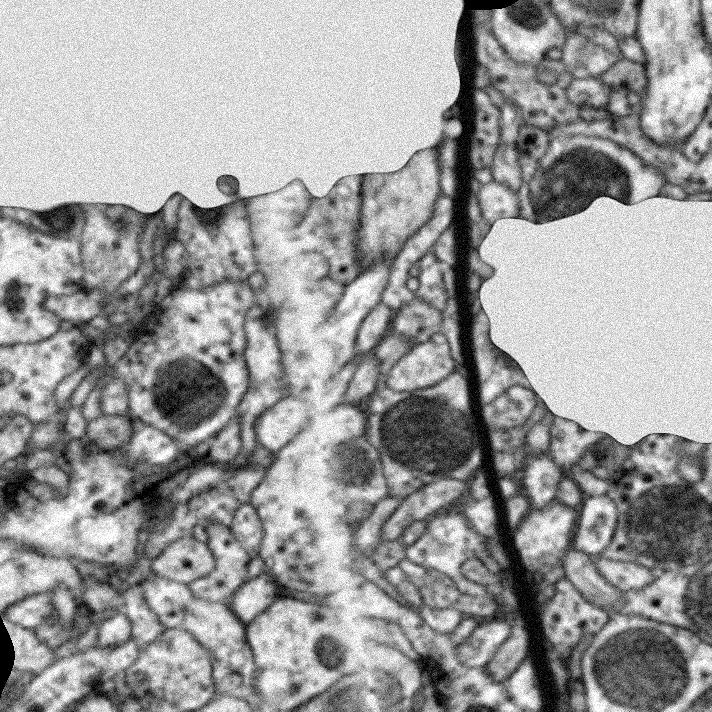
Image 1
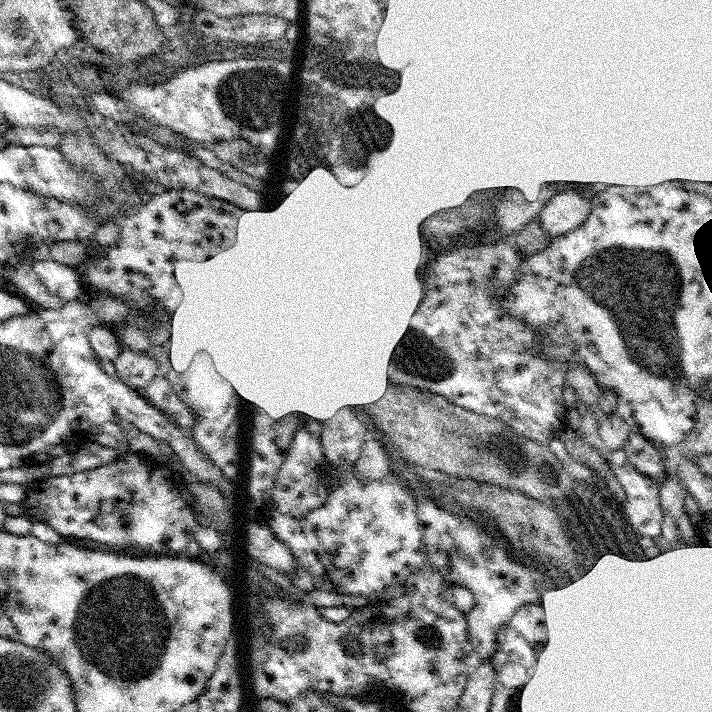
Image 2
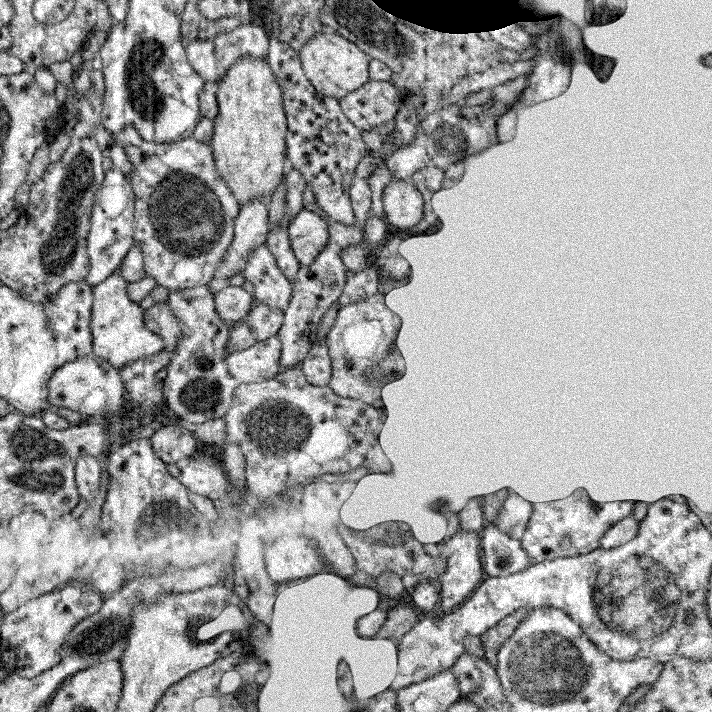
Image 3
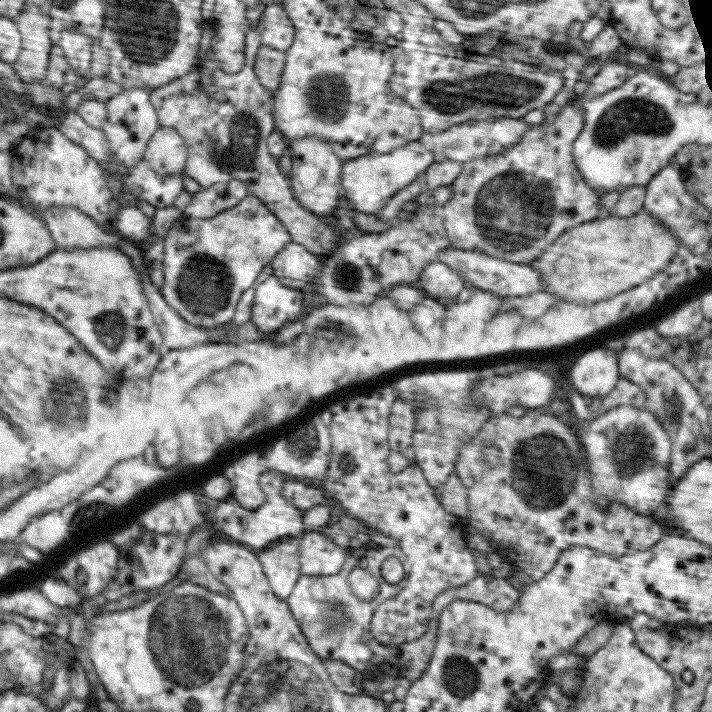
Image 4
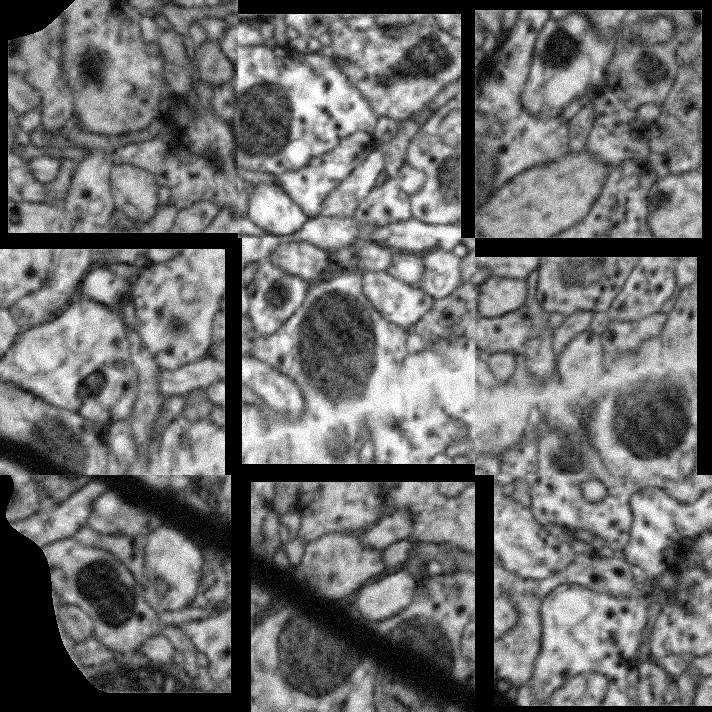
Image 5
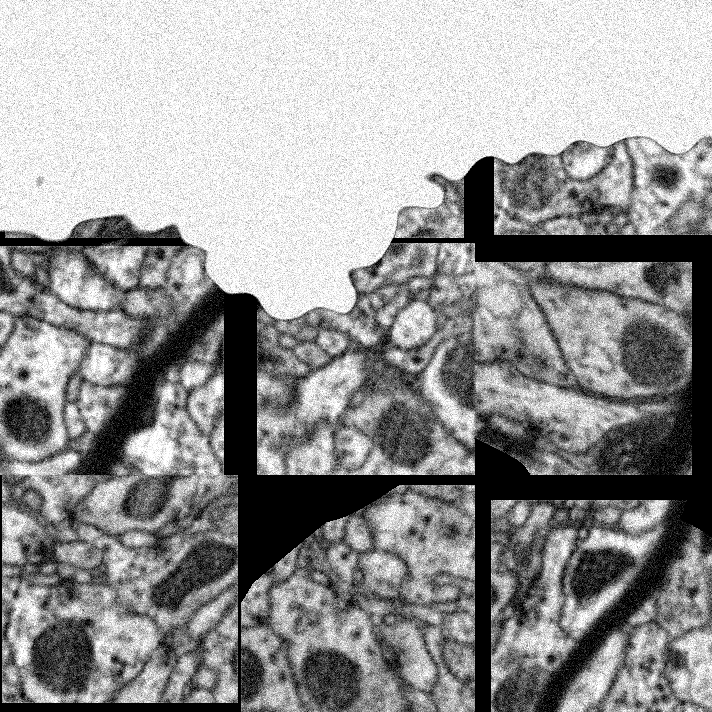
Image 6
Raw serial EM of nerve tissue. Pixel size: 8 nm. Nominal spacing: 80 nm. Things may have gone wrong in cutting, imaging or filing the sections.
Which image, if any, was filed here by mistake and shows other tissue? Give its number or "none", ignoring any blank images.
2

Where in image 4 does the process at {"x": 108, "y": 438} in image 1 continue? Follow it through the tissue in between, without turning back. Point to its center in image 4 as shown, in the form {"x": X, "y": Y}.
{"x": 268, "y": 66}

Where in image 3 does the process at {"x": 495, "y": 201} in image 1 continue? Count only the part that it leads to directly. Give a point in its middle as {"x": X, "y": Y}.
{"x": 404, "y": 205}

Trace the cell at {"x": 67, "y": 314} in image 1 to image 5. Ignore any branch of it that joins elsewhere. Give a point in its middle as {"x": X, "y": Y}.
{"x": 398, "y": 77}

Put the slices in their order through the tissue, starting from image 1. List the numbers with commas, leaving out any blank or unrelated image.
1, 5, 6, 4, 3

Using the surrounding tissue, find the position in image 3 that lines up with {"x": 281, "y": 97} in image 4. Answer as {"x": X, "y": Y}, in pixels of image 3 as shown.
{"x": 15, "y": 402}

